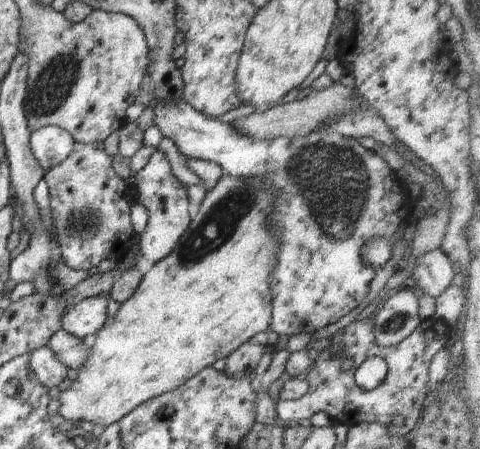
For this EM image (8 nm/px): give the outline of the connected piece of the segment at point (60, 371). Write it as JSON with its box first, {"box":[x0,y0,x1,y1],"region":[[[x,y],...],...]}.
{"box":[29,347,66,389],"region":[[[40,347],[29,354],[29,364],[37,380],[47,389],[58,387],[66,378],[65,367],[48,347]]]}

